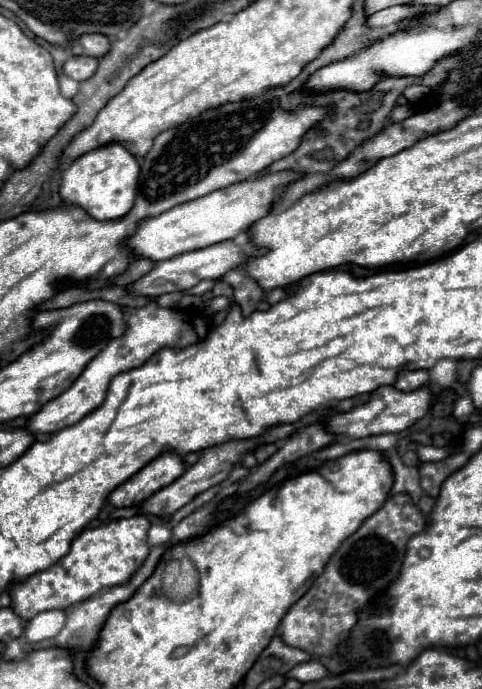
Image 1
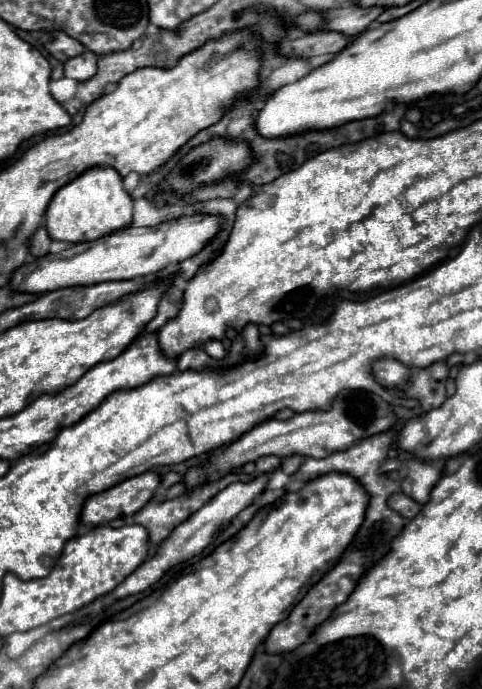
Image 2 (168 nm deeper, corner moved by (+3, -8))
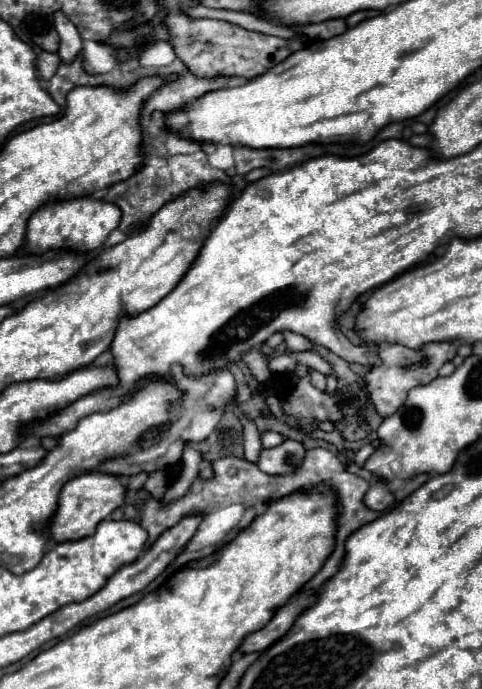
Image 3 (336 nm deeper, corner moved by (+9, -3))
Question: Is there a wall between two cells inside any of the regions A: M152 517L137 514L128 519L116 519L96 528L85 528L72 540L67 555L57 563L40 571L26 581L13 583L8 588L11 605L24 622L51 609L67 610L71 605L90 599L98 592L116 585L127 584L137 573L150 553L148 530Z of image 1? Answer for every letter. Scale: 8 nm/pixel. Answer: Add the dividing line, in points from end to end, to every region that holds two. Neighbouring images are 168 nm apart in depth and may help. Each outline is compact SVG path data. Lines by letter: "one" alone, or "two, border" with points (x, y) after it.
A: one

